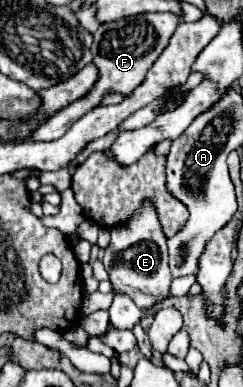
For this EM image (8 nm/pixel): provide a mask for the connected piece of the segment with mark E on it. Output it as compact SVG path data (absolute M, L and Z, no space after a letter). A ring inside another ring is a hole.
M145 200L145 206L133 216L133 220L127 220L125 224L119 224L111 230L111 244L105 248L103 264L109 272L112 291L109 293L93 292L84 295L79 311L79 322L97 311L107 310L115 292L125 292L131 296L131 300L139 308L151 308L153 304L165 300L169 296L171 286L171 272L167 266L167 244L165 236L161 232L157 214L153 212L151 204Z

